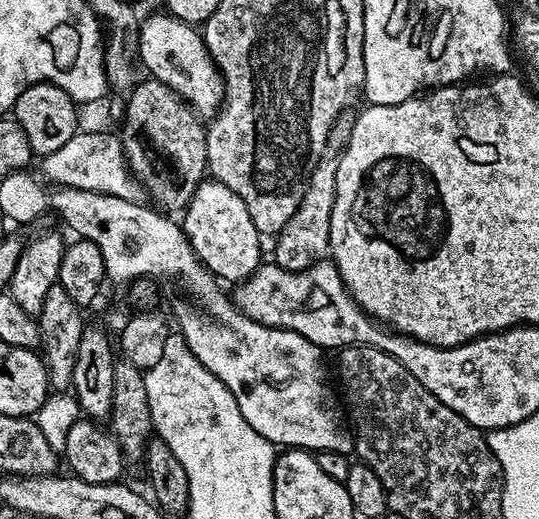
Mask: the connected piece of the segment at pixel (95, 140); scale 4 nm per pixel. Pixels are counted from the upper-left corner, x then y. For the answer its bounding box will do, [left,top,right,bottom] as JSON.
[42,130,146,202]

